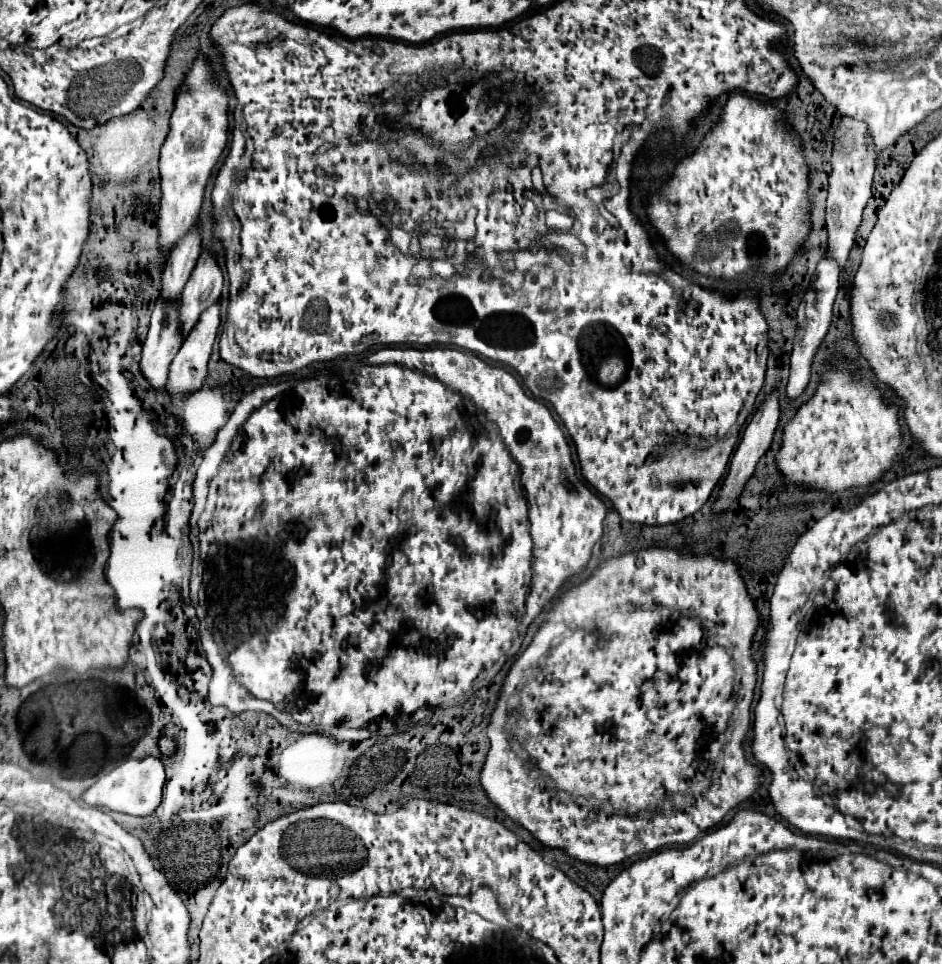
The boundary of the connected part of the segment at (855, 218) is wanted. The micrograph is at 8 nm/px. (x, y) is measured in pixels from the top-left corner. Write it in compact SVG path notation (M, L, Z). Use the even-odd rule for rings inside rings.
M842 119L836 129L834 153L832 153L832 175L828 187L826 203L826 227L828 227L828 247L826 257L834 259L842 269L854 247L854 237L862 221L862 211L872 195L872 175L874 175L874 153L870 139L866 137L866 125L854 119Z

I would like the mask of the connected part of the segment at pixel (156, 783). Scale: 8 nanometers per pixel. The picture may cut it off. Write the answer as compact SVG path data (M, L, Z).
M158 757L144 759L126 759L108 775L104 775L98 783L94 783L86 793L84 801L92 807L106 807L110 811L120 811L134 817L148 817L156 811L162 801L162 787L166 781L164 765Z

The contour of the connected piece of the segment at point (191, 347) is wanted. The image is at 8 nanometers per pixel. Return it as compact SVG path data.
M220 301L212 303L210 307L206 307L202 311L202 315L198 317L198 323L190 329L188 337L184 339L180 351L176 353L172 365L170 365L170 375L168 375L168 383L166 383L166 389L172 393L172 395L180 395L180 393L192 393L196 389L200 389L206 381L206 363L208 363L208 357L212 353L212 347L214 347L214 341L216 341L216 335L218 335L218 327L220 327Z

